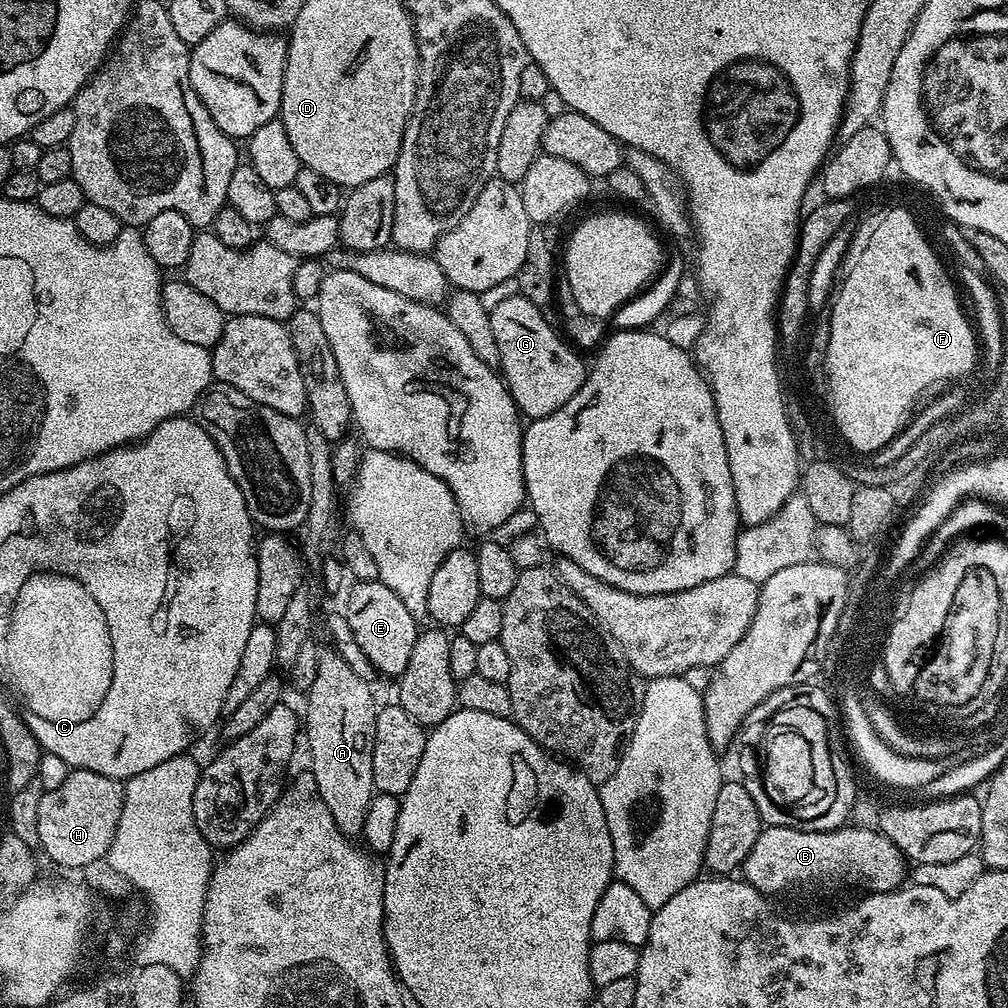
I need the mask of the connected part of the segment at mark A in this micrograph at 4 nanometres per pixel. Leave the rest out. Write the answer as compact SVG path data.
M334 650L321 655L318 662L318 674L314 677L314 686L306 693L308 705L302 708L302 736L308 739L308 756L312 759L310 771L316 783L316 793L326 802L326 810L334 814L338 830L350 838L356 838L364 831L366 810L370 806L374 789L372 786L372 763L374 762L374 726L378 703L372 697L373 685L367 680L358 678L346 662Z

